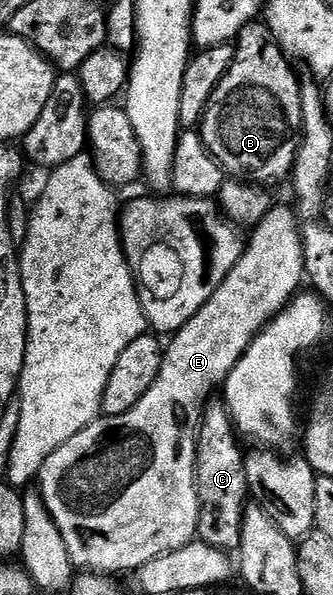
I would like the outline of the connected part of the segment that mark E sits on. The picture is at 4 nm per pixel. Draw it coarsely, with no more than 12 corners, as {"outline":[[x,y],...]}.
{"outline":[[276,204],[129,411],[45,459],[76,570],[196,540],[211,392],[305,281]]}

